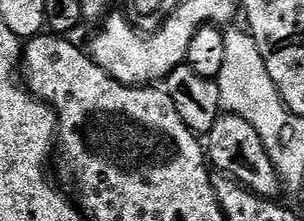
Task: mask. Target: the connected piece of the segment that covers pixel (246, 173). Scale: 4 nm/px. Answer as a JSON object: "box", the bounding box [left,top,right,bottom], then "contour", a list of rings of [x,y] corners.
{"box":[205,111,281,199],"contour":[[[227,111],[219,116],[217,123],[213,123],[211,132],[206,134],[205,156],[220,174],[231,177],[258,197],[275,199],[280,196],[281,178],[277,167],[273,159],[269,159],[269,151],[265,151],[265,143],[261,143],[257,127],[253,127],[251,121],[241,119],[241,115]]]}

